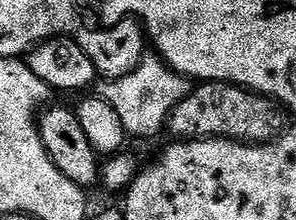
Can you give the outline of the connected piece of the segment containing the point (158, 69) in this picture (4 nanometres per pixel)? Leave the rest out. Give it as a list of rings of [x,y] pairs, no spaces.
[[[156,55],[142,57],[128,75],[106,80],[104,84],[104,99],[119,111],[119,119],[125,121],[125,131],[130,138],[153,137],[160,129],[164,130],[169,124],[169,116],[179,103],[183,103],[191,88],[190,78],[176,73]]]

